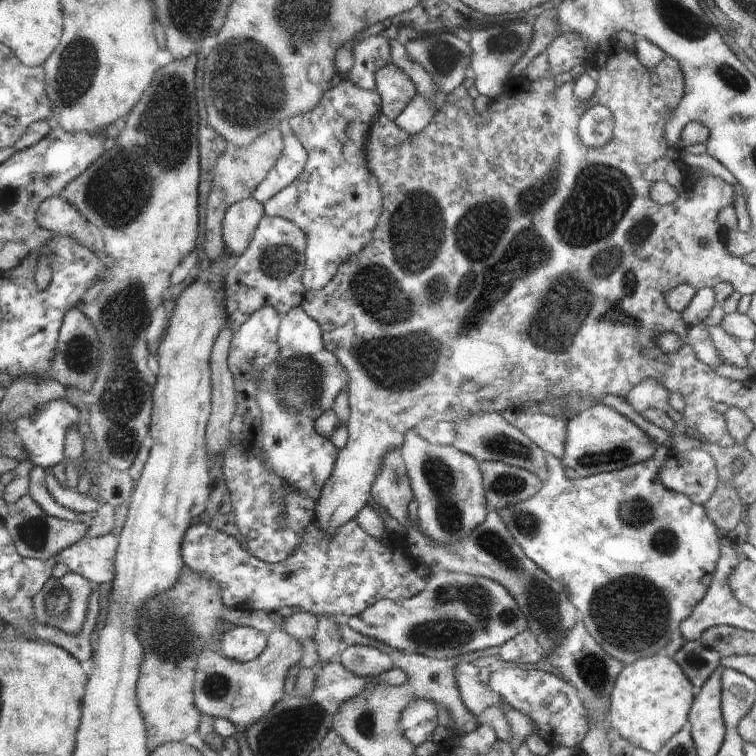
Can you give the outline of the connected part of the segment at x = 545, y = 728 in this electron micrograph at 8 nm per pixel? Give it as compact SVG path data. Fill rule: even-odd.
M534 668L501 669L489 674L489 687L506 702L506 708L500 708L508 717L510 708L529 716L535 724L536 732L552 749L559 746L575 747L584 740L588 732L587 710L577 695L574 685L552 673Z

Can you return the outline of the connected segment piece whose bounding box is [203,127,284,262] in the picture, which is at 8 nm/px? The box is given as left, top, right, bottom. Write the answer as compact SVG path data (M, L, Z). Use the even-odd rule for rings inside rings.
M276 127L262 133L247 147L236 147L232 150L229 146L216 161L212 190L207 196L206 203L206 242L203 244L203 252L207 254L206 262L215 261L226 252L221 227L226 210L231 204L251 196L260 182L266 178L267 172L276 164L283 146L282 133L279 127Z

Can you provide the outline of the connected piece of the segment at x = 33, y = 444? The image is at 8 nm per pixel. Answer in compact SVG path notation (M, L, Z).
M52 401L48 406L40 409L29 417L20 417L10 424L16 434L23 440L29 460L36 467L50 470L58 463L65 462L64 445L68 429L71 429L79 422L79 410L70 402Z

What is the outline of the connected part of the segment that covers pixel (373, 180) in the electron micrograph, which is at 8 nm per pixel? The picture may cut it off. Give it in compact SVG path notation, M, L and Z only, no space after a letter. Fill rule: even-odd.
M345 79L331 89L325 90L320 102L307 113L294 115L289 121L294 136L307 150L307 163L298 178L269 198L264 204L265 214L290 220L307 238L305 248L305 269L302 282L307 291L315 291L326 286L340 264L353 254L360 252L373 237L383 205L377 178L367 167L367 136L374 116L381 112L381 98L378 91L364 90Z

